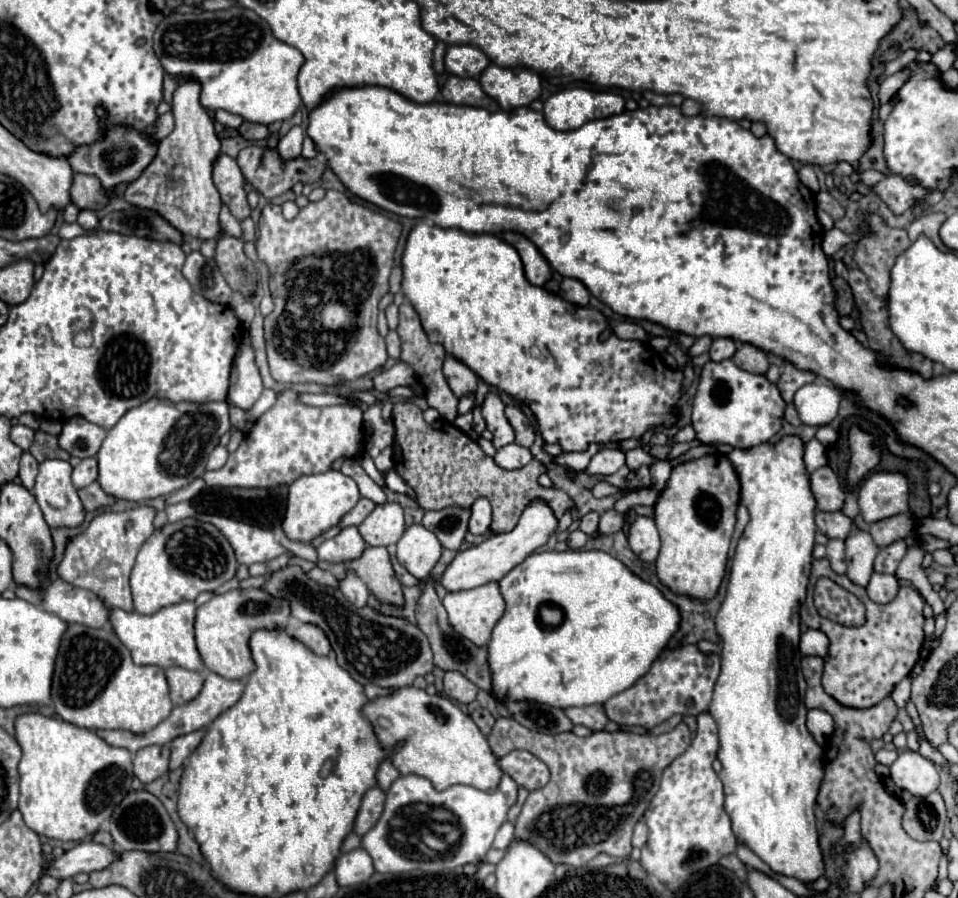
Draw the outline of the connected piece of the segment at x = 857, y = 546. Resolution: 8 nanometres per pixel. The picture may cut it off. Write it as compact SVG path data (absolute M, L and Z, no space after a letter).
M853 527L849 531L849 537L845 539L845 563L847 563L847 577L867 587L869 577L873 575L873 559L877 555L879 547L873 543L867 531Z

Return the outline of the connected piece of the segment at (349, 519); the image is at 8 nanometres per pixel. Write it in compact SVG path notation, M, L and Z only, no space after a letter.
M359 499L359 503L339 521L339 527L345 529L345 527L351 527L351 525L361 525L363 519L375 509L375 503L369 501L369 499Z

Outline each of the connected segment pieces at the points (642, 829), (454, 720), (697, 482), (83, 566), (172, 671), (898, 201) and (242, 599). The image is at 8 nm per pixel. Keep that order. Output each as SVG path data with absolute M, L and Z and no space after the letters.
M641 819L637 825L635 825L635 831L633 831L633 847L643 847L647 841L647 825L645 821Z
M403 687L395 689L393 695L369 701L363 707L363 713L373 723L379 741L387 749L393 751L399 741L405 741L405 745L391 755L391 761L401 775L415 773L427 777L437 791L443 791L455 783L471 785L483 791L497 789L501 779L497 757L489 749L485 735L473 719L447 697L427 695L417 687Z
M717 451L671 469L671 477L653 505L653 519L661 535L661 551L655 561L657 577L673 593L697 599L707 599L717 593L727 567L727 549L735 527L739 489L741 483L735 467L727 455Z
M139 505L127 511L103 511L87 525L85 531L67 541L63 561L57 567L57 575L81 589L93 591L99 599L103 599L107 609L121 607L125 611L133 609L133 599L129 591L129 573L135 563L135 555L141 545L155 531L153 517L155 509L149 505Z
M169 667L165 675L167 675L173 705L183 705L193 697L197 697L197 693L201 691L203 675L197 671L189 671L183 667Z
M885 175L879 183L875 183L871 187L885 203L887 207L901 215L903 211L911 209L913 201L925 197L929 191L921 189L913 179L905 179L905 177L899 177L899 175Z
M233 589L215 595L211 601L197 607L195 615L195 643L207 671L225 679L245 679L255 663L249 651L249 637L255 629L285 627L289 621L289 603L267 595L263 589Z

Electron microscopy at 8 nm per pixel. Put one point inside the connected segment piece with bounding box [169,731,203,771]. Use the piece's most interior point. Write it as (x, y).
(181, 748)

